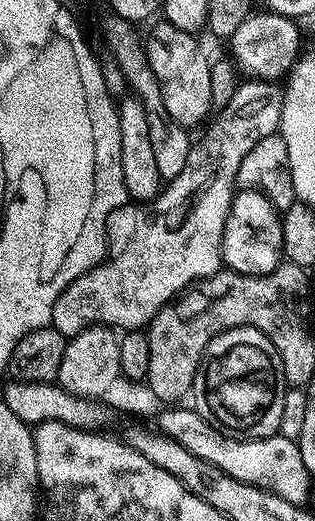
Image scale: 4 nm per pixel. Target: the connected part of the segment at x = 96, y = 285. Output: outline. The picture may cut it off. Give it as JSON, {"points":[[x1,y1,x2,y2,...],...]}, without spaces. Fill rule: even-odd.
{"points":[[246,79,239,84,232,99,228,99,228,103,217,110,218,118,216,113,213,120,201,130,202,138,199,141,197,138,191,144,184,171,180,171,176,179,168,182,153,201,139,208,142,210,134,217,134,230,131,231,130,242,123,247,122,254,115,261,107,259,80,275,58,296,50,320,53,329,63,333,67,339,94,325,113,327,118,331,141,330,149,326,150,320,169,301,185,293,195,281,203,281,223,268,222,236,230,214,230,205,234,201,234,180,236,171,240,171,240,159,244,159,244,155,248,155,248,151,252,151,260,139,279,132,283,92,281,84,267,83,262,79]]}

